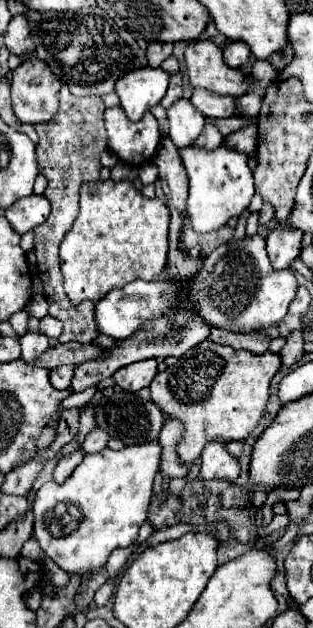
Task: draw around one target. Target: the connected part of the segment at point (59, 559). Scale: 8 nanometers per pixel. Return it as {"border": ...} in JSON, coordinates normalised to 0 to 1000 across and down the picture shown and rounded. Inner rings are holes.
{"border":[[[505,704],[403,710],[390,717],[332,713],[313,723],[275,723],[243,752],[230,752],[204,771],[147,768],[115,783],[109,803],[109,854],[147,885],[160,885],[217,914],[268,914],[275,908],[307,911],[332,901],[364,873],[409,873],[428,866],[441,860],[447,838],[466,831],[511,723],[518,713]],[[185,799],[230,799],[262,812],[249,844],[198,857],[173,857],[153,844],[153,822]]]}

